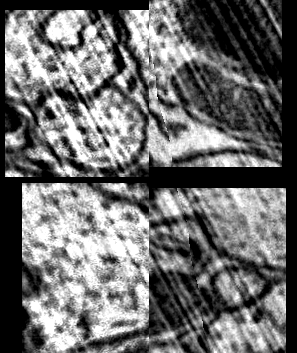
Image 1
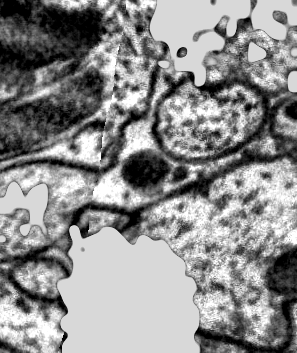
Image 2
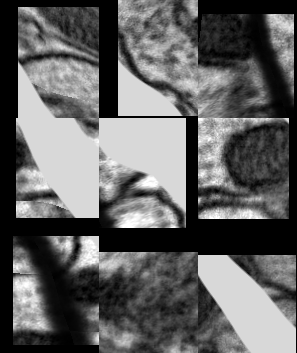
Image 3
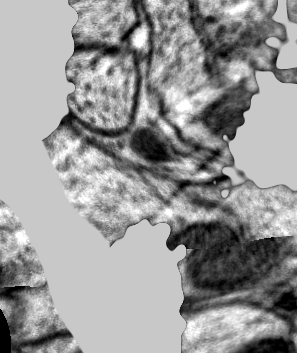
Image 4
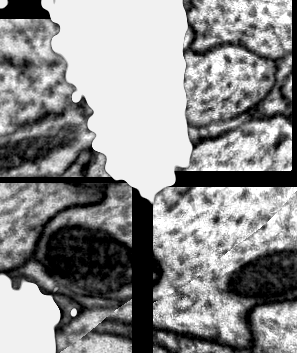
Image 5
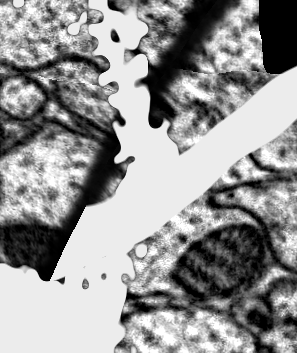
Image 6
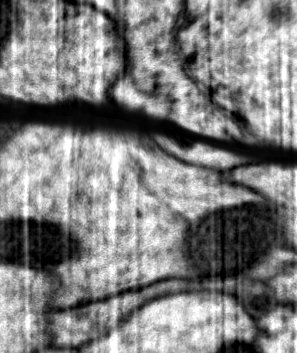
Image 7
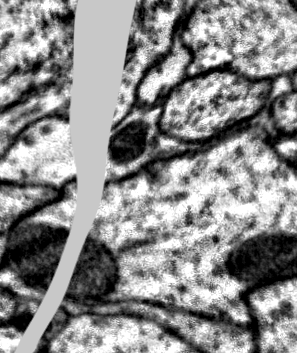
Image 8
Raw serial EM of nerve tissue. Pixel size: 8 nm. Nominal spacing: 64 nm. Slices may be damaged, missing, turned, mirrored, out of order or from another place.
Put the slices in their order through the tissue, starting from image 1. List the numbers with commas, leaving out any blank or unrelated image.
1, 2, 3, 4, 5, 6, 7, 8

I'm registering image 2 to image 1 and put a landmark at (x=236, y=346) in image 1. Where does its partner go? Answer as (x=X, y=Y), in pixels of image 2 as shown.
(x=49, y=336)

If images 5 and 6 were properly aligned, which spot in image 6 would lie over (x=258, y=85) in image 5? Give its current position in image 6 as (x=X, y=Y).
(x=73, y=98)

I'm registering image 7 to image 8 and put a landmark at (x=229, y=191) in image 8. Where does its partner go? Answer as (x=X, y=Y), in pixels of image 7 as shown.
(x=82, y=155)

